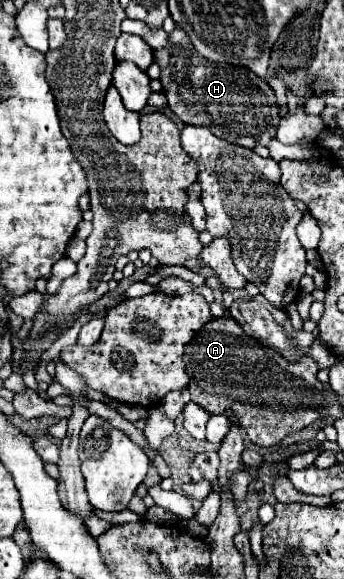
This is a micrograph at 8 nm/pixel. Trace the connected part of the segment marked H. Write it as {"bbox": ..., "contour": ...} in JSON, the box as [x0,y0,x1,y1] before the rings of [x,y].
{"bbox":[154,28,280,148],"contour":[[[176,28],[168,34],[168,44],[154,50],[154,62],[160,66],[160,82],[170,110],[190,126],[206,126],[218,138],[232,144],[254,148],[258,144],[268,146],[276,138],[276,126],[280,122],[274,90],[252,70],[244,66],[230,66],[220,62],[208,62],[192,50],[190,38],[184,30]]]}

